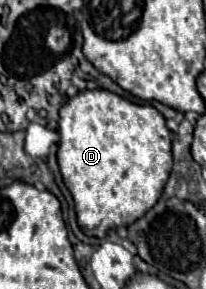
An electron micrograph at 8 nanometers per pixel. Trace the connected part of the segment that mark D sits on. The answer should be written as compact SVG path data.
M86 89L68 99L58 121L58 167L64 185L74 197L80 229L90 237L104 237L108 229L140 219L158 199L172 169L172 145L166 119L152 105L136 105L112 91Z

